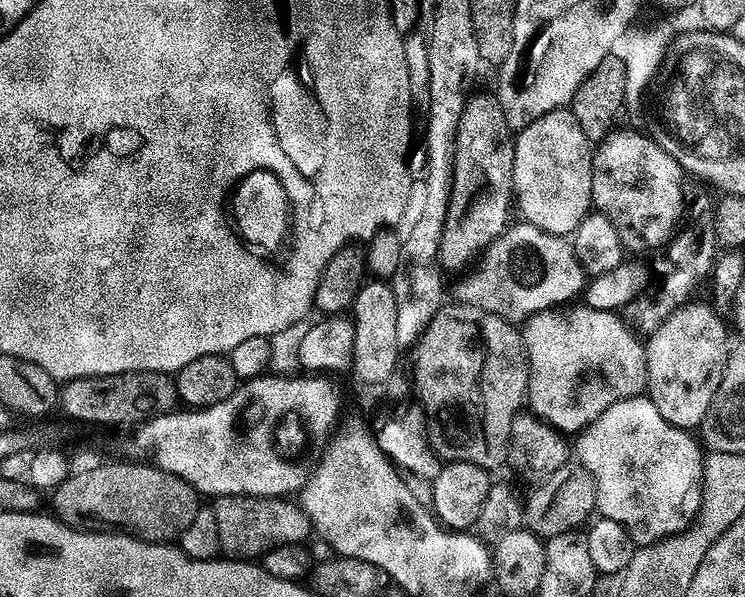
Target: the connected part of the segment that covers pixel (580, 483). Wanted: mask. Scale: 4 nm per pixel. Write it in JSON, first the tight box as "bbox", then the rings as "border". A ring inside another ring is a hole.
{"bbox":[523,462,596,538],"border":[[[565,462],[558,466],[558,470],[554,470],[554,474],[539,481],[533,488],[536,489],[523,501],[523,523],[535,536],[547,538],[554,534],[577,531],[587,525],[596,512],[594,478],[590,470],[586,470],[586,466],[579,462]]]}

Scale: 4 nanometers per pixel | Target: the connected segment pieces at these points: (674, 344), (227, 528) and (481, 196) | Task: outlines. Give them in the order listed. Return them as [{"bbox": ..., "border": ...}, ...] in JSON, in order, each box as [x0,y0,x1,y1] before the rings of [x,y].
[{"bbox":[644,302,726,430],"border":[[[689,302],[681,308],[676,308],[647,337],[644,353],[646,354],[646,374],[648,375],[648,386],[646,395],[648,399],[658,406],[658,414],[666,418],[674,426],[685,430],[699,429],[700,423],[706,418],[706,410],[710,410],[710,402],[720,385],[720,376],[724,372],[724,361],[726,359],[726,347],[724,348],[724,328],[720,325],[721,317],[707,303],[695,304]]]},{"bbox":[211,496,313,561],"border":[[[218,496],[211,501],[218,522],[218,542],[225,557],[255,561],[274,546],[304,544],[313,535],[310,518],[295,499],[278,496]]]},{"bbox":[438,95,515,273],"border":[[[471,95],[464,103],[462,116],[458,118],[456,127],[452,189],[444,222],[444,230],[450,237],[450,242],[452,238],[452,248],[445,247],[438,257],[439,267],[445,273],[463,273],[463,268],[472,259],[475,261],[489,244],[503,235],[513,219],[512,171],[515,145],[514,130],[506,122],[506,114],[495,95]]]}]

